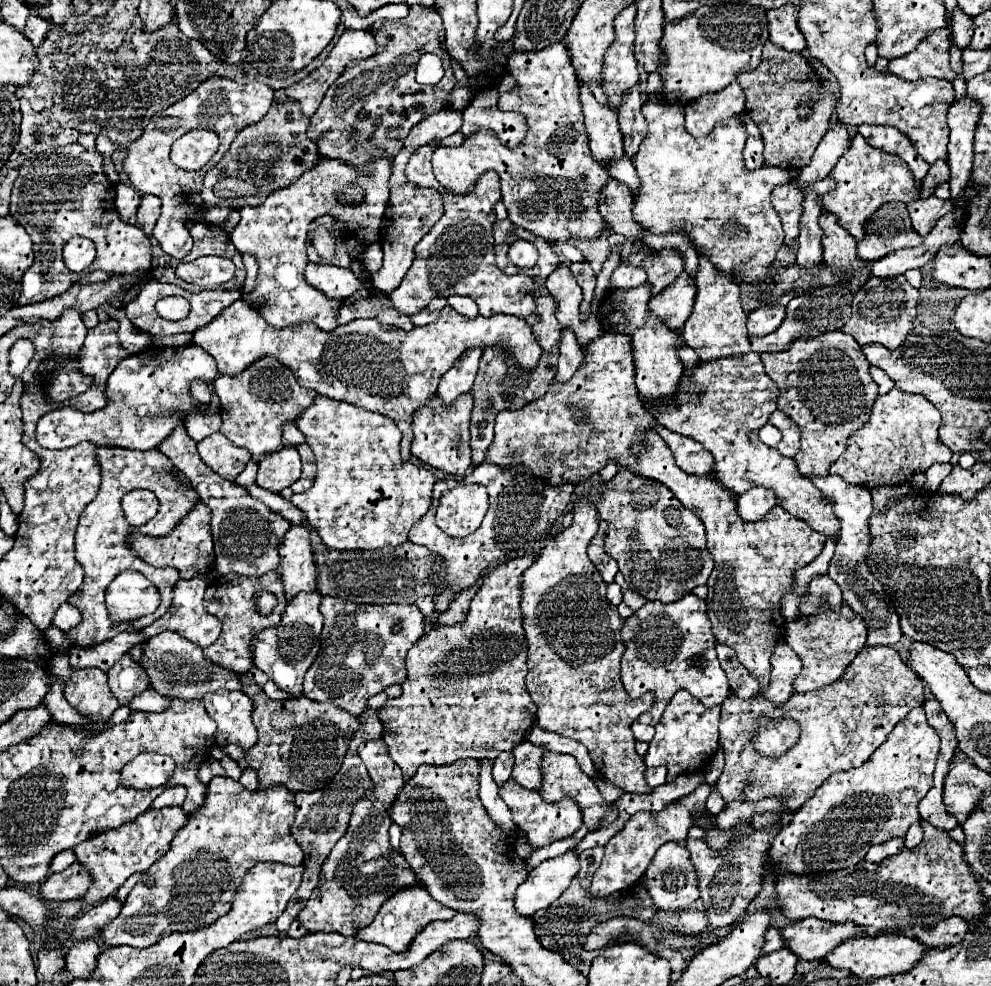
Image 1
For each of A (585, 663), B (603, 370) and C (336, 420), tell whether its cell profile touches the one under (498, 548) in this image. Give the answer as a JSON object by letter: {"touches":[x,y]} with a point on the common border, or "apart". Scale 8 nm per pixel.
{"A":{"touches":[542,545]},"B":{"touches":[545,478]},"C":{"touches":[425,514]}}

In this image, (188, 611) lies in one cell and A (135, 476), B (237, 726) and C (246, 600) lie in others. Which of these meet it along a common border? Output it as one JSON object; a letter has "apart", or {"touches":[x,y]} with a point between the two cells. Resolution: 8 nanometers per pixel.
{"A":{"touches":[166,611]},"B":"apart","C":{"touches":[211,615]}}

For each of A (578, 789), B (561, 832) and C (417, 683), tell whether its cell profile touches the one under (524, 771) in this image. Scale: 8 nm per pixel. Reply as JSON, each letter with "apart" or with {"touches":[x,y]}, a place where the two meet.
{"A":{"touches":[539,767]},"B":{"touches":[523,785]},"C":{"touches":[518,745]}}

